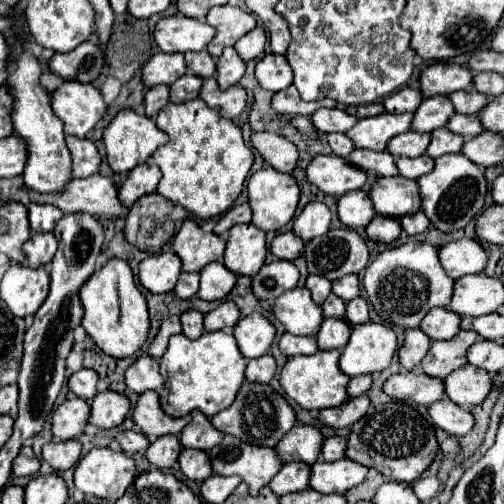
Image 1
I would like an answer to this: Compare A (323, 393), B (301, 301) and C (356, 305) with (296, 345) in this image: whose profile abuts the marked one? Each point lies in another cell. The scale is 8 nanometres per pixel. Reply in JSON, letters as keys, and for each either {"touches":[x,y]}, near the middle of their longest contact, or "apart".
{"A":{"touches":[303,354]},"B":{"touches":[300,335]},"C":"apart"}

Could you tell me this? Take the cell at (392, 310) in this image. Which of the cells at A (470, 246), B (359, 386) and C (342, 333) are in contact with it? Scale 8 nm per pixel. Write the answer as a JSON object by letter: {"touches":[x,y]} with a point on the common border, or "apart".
{"A":{"touches":[443,265]},"B":"apart","C":"apart"}

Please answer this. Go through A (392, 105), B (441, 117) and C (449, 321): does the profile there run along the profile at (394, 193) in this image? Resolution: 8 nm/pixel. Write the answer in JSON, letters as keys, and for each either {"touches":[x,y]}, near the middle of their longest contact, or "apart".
{"A":"apart","B":"apart","C":"apart"}

